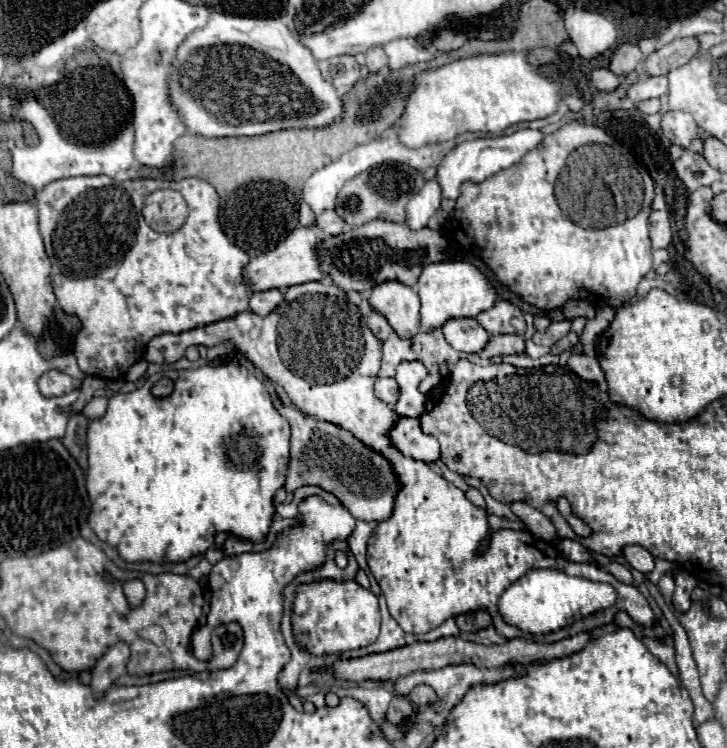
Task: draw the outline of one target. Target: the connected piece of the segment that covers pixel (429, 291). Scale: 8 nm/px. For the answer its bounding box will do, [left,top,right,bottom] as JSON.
[418,260,500,328]

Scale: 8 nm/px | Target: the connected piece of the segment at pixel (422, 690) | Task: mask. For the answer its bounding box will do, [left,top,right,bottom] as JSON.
[408,684,436,706]

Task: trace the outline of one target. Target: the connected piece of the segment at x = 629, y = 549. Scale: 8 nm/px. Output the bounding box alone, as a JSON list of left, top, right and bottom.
[622,545,654,572]

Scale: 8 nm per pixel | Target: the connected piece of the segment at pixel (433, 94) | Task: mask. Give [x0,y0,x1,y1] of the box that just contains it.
[398,52,560,148]

